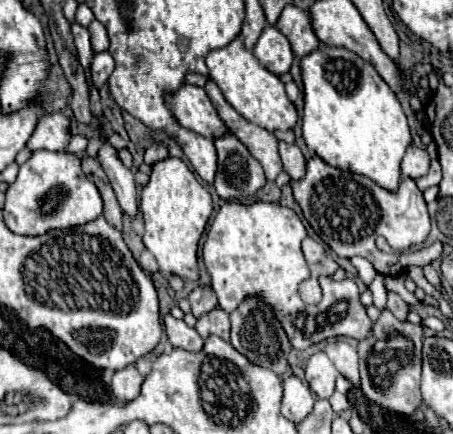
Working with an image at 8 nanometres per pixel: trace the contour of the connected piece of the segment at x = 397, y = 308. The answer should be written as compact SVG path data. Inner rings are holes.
M388 292L388 310L400 320L400 322L406 322L406 316L408 316L408 310L410 306L394 292Z

